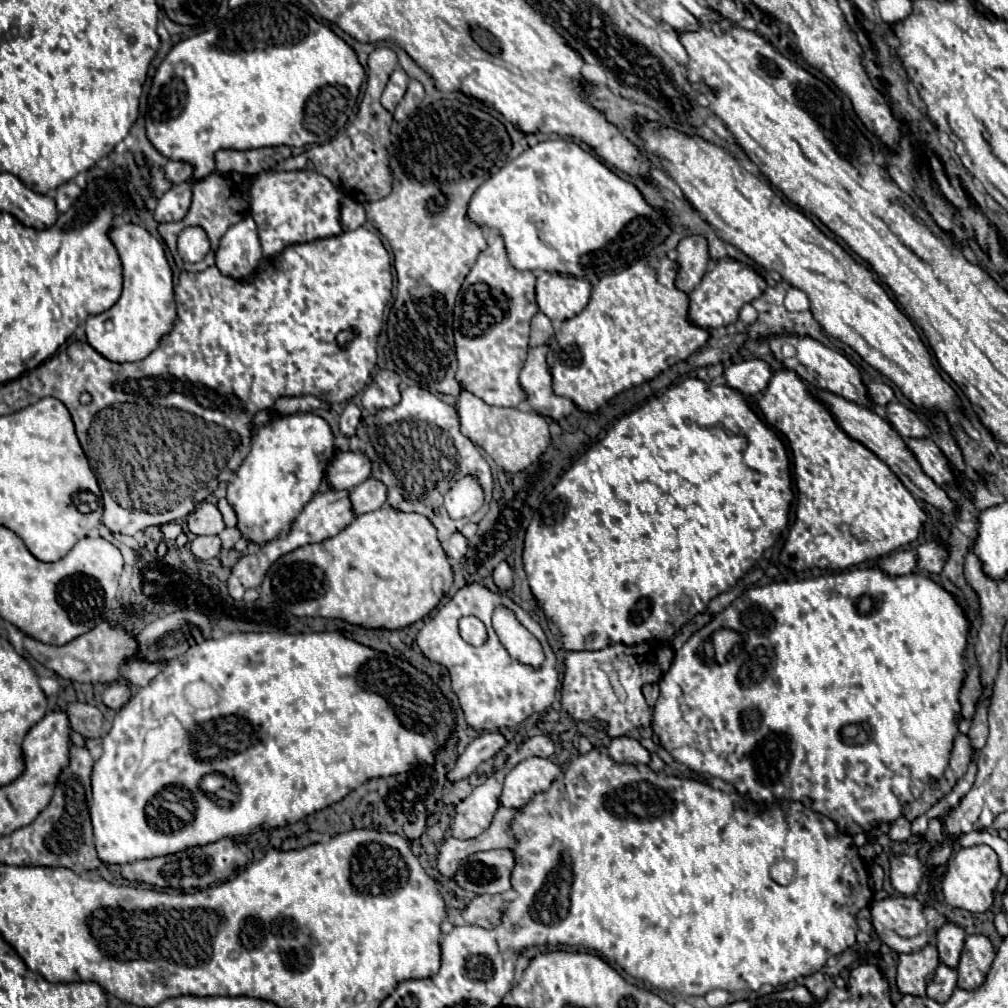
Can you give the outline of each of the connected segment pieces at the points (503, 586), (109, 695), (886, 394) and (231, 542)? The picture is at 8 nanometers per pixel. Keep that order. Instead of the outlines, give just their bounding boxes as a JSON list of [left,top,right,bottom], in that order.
[[493,562,513,590],[103,684,131,710],[867,382,895,410],[219,528,241,550]]

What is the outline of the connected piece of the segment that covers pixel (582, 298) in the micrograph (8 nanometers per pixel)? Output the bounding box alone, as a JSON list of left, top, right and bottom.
[535,272,591,322]

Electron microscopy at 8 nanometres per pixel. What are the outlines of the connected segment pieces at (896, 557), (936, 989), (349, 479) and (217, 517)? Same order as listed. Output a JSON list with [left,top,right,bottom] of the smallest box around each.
[[879,550,917,576],[927,964,957,1004],[327,452,371,490],[187,502,225,536]]

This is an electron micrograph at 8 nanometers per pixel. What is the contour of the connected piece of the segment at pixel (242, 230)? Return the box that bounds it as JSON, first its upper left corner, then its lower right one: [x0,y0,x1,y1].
[215,216,263,280]

